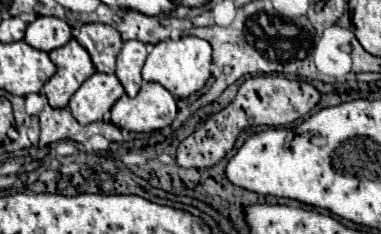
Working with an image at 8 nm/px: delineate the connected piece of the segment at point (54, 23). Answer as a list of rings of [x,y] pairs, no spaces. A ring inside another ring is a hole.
[[[38,16],[32,24],[28,24],[24,40],[36,50],[50,52],[72,40],[72,28],[60,18]]]

